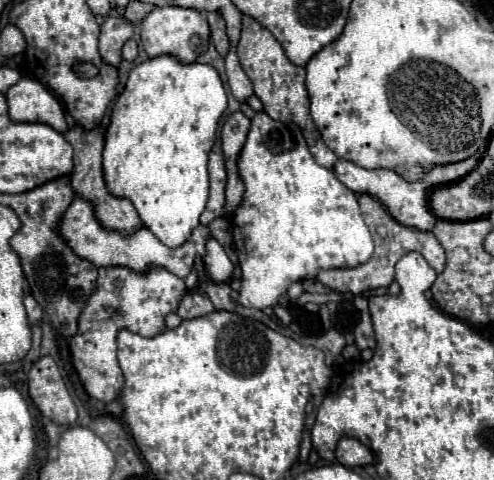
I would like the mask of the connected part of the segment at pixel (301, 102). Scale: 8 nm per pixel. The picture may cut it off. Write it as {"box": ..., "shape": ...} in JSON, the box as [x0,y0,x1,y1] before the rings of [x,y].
{"box":[238,16,338,168],"shape":[[[242,16],[242,36],[238,42],[238,58],[240,58],[242,70],[250,76],[254,84],[254,94],[264,104],[264,112],[268,116],[274,116],[274,120],[298,124],[306,136],[308,150],[314,156],[314,160],[324,168],[332,168],[338,156],[322,142],[320,132],[316,130],[310,118],[310,102],[308,102],[308,92],[304,86],[304,68],[292,64],[286,58],[282,44],[264,26],[260,26],[252,16]]]}

